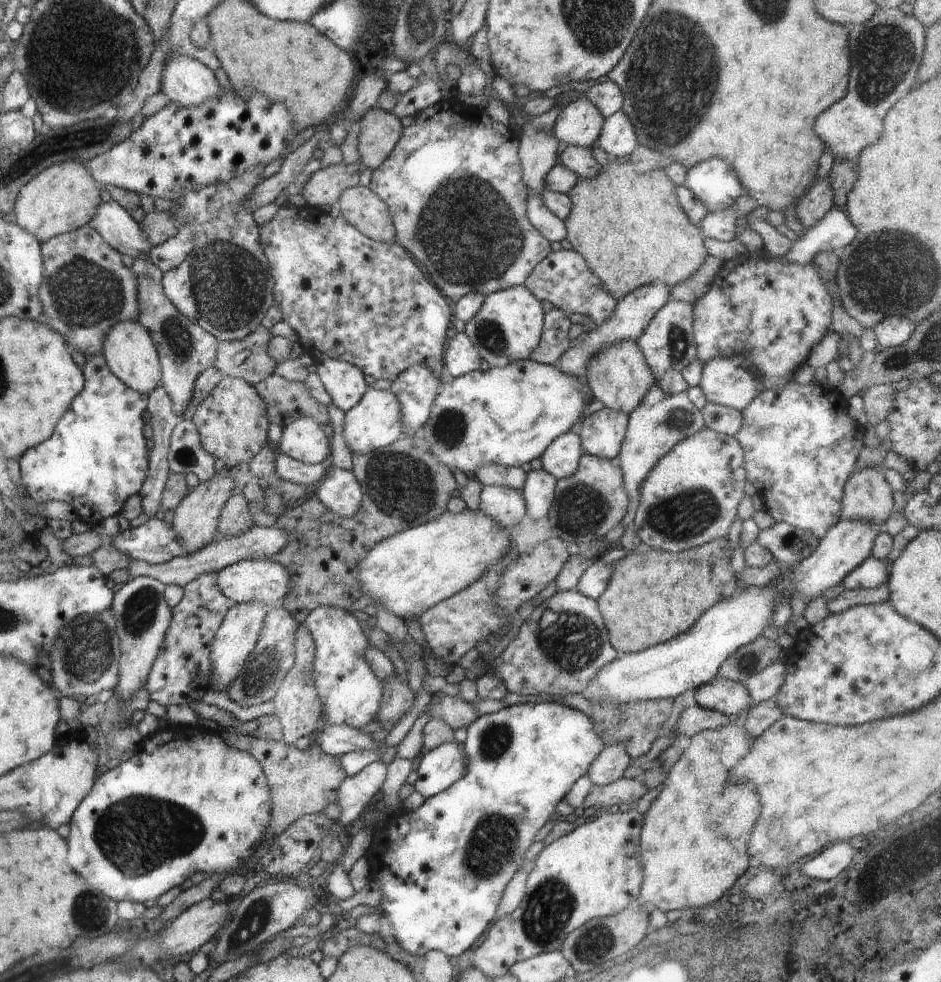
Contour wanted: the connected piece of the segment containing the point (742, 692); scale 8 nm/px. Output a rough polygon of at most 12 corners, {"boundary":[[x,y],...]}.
{"boundary":[[720,677],[699,686],[702,708],[735,719],[753,702],[744,683]]}

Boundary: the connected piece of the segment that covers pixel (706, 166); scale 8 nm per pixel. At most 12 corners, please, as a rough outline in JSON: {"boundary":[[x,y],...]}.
{"boundary":[[727,160],[687,169],[685,184],[710,211],[745,188]]}

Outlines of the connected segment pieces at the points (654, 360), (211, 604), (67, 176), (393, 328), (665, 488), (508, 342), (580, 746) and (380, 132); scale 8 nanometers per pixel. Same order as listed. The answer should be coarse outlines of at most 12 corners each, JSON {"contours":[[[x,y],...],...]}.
{"contours":[[[670,299],[636,343],[656,378],[697,357],[692,305]],[[217,573],[183,588],[145,684],[166,707],[212,688],[228,609]],[[74,159],[22,186],[10,218],[44,244],[92,224],[102,184]],[[277,206],[259,225],[304,352],[438,378],[446,296],[396,241]],[[704,426],[642,481],[631,527],[679,553],[724,539],[743,448]],[[524,285],[490,293],[465,322],[492,367],[526,360],[545,312]],[[562,703],[476,717],[468,768],[365,853],[408,952],[460,956],[604,748]],[[367,110],[356,128],[360,162],[372,170],[404,130],[394,113]]]}

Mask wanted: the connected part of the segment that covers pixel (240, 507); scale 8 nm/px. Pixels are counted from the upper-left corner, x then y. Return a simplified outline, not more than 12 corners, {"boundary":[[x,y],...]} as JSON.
{"boundary":[[240,492],[222,507],[217,532],[240,535],[252,528],[249,503]]}

